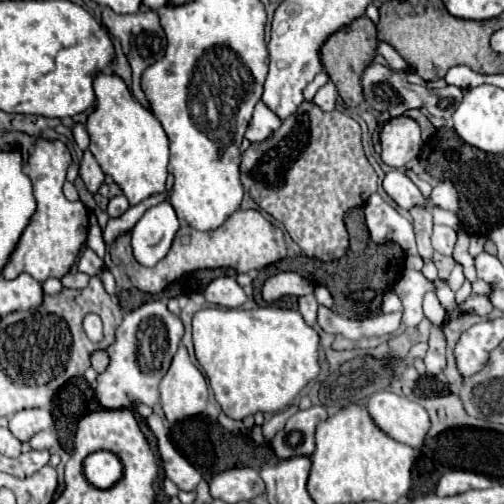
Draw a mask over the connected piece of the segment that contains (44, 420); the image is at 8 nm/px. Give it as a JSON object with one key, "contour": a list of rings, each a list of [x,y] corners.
{"contour":[[[25,409],[9,417],[9,431],[19,441],[29,441],[35,433],[49,429],[53,425],[53,417],[45,409]]]}

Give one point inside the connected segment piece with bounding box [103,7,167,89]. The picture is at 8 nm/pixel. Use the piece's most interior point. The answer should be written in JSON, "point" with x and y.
{"point":[140,35]}

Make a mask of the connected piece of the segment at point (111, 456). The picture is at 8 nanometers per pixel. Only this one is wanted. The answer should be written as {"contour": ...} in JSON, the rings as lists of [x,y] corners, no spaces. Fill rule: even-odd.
{"contour":[[[97,451],[83,461],[85,477],[91,485],[99,489],[107,489],[109,485],[117,483],[117,477],[122,477],[123,466],[117,461],[117,455],[108,451]]]}

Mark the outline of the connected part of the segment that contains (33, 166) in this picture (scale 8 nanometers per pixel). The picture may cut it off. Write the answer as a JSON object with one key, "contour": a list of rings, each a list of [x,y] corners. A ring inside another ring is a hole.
{"contour":[[[39,137],[35,141],[33,151],[29,153],[29,179],[33,183],[33,195],[37,201],[37,211],[33,213],[29,225],[21,233],[21,239],[11,253],[7,265],[3,267],[3,277],[13,279],[19,273],[29,273],[37,281],[45,281],[47,277],[61,279],[69,273],[75,263],[81,247],[87,239],[87,209],[81,201],[67,201],[61,187],[65,183],[67,167],[71,165],[71,153],[63,141],[49,141]]]}

